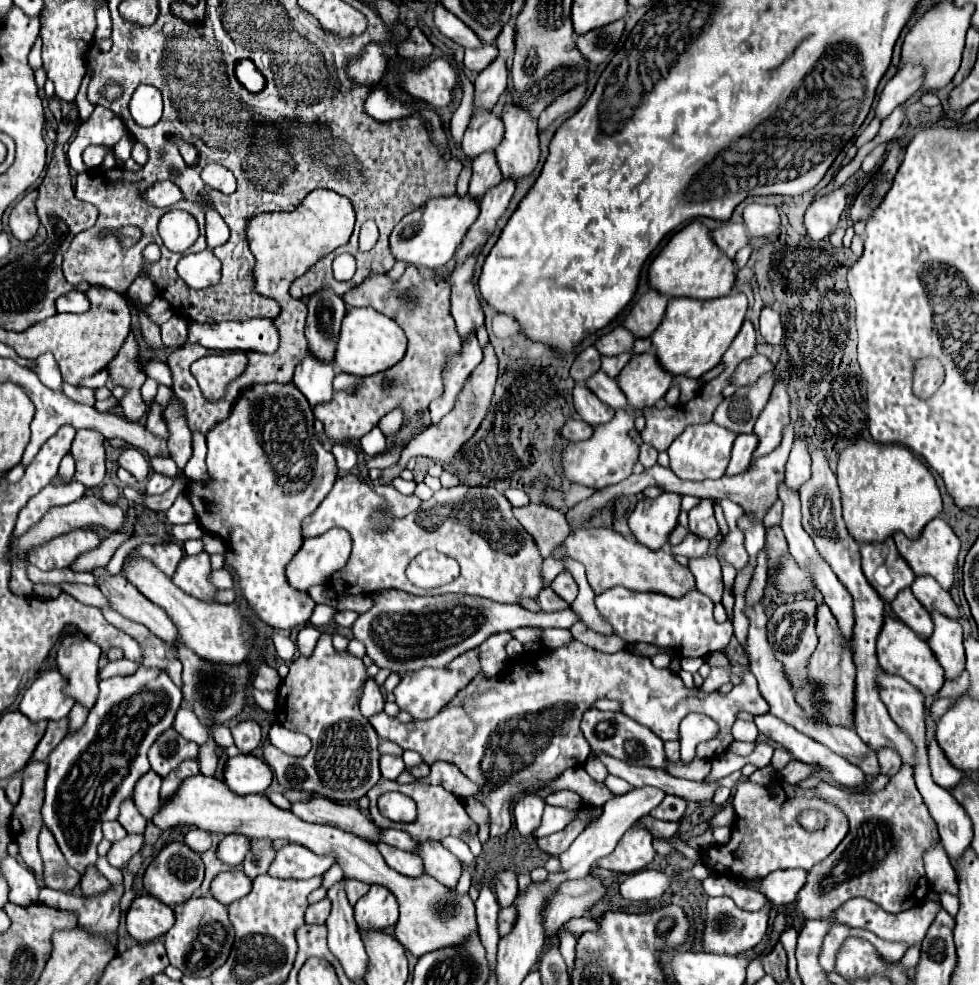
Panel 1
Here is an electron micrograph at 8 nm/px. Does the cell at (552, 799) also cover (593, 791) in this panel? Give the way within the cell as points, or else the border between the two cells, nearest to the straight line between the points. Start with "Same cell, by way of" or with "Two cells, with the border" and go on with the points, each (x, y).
Two cells, with the border (544, 797), (562, 789), (569, 789), (581, 796), (583, 804)

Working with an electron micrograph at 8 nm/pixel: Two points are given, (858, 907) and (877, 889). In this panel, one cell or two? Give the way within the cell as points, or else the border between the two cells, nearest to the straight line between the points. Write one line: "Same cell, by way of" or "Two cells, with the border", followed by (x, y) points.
Two cells, with the border (833, 922), (836, 911), (853, 898), (871, 900), (875, 904), (879, 904), (886, 912), (891, 912), (892, 914), (904, 912), (921, 905), (929, 898)

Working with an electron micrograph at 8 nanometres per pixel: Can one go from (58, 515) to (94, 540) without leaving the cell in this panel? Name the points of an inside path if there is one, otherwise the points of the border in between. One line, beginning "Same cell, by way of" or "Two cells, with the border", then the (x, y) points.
Two cells, with the border (27, 558), (30, 554), (30, 549), (35, 549), (38, 545), (49, 543), (59, 536), (67, 535), (74, 529), (94, 529)

